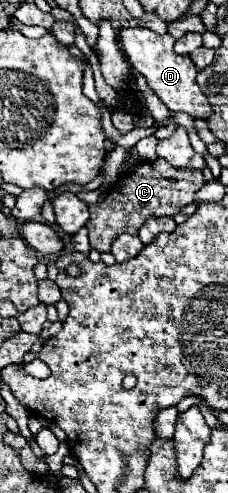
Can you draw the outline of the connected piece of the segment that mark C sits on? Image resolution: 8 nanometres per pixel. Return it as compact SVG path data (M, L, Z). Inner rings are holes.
M165 160L157 162L141 162L135 172L125 174L119 178L119 182L107 192L107 196L89 206L89 220L87 220L87 230L89 230L89 242L91 248L99 252L109 252L111 244L117 236L121 234L137 234L139 228L147 218L153 216L175 216L181 208L191 204L195 200L195 192L205 184L203 174L197 170L197 176L191 176L191 170L179 170L175 168L171 172L171 166ZM163 176L175 176L163 178Z

